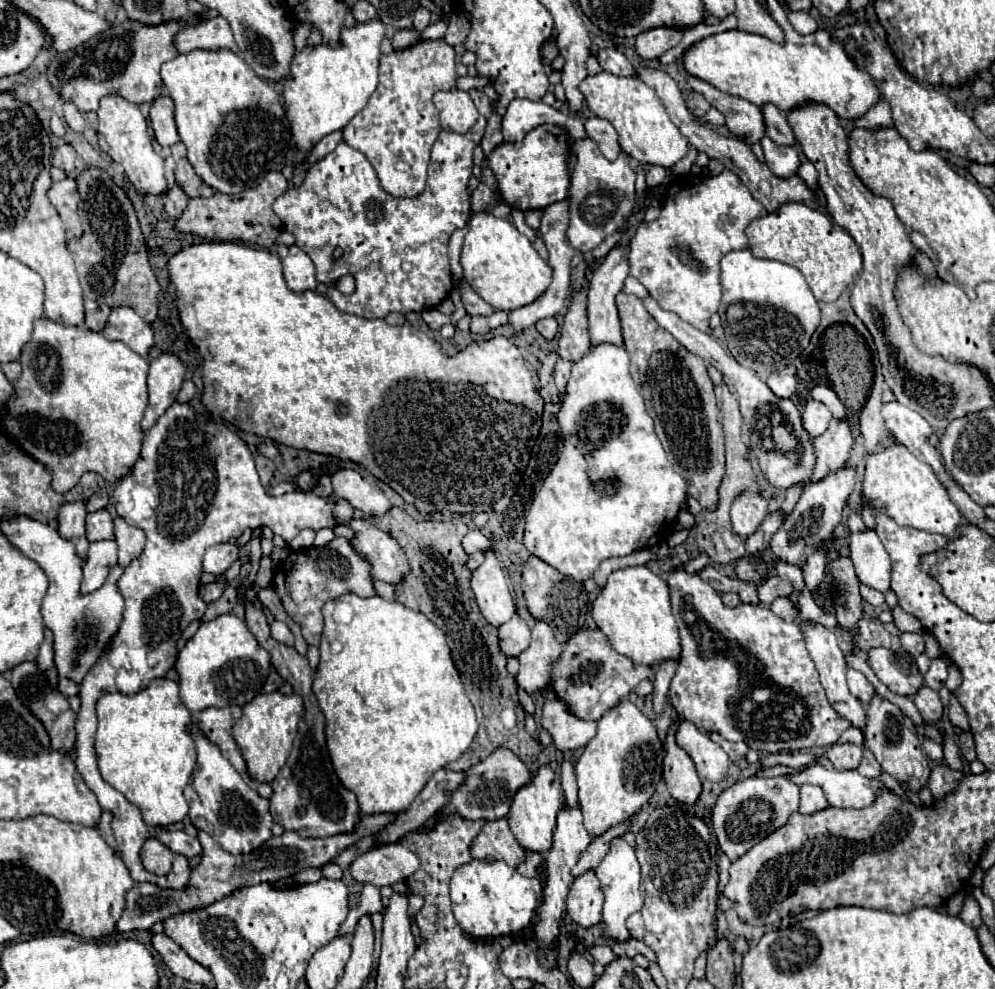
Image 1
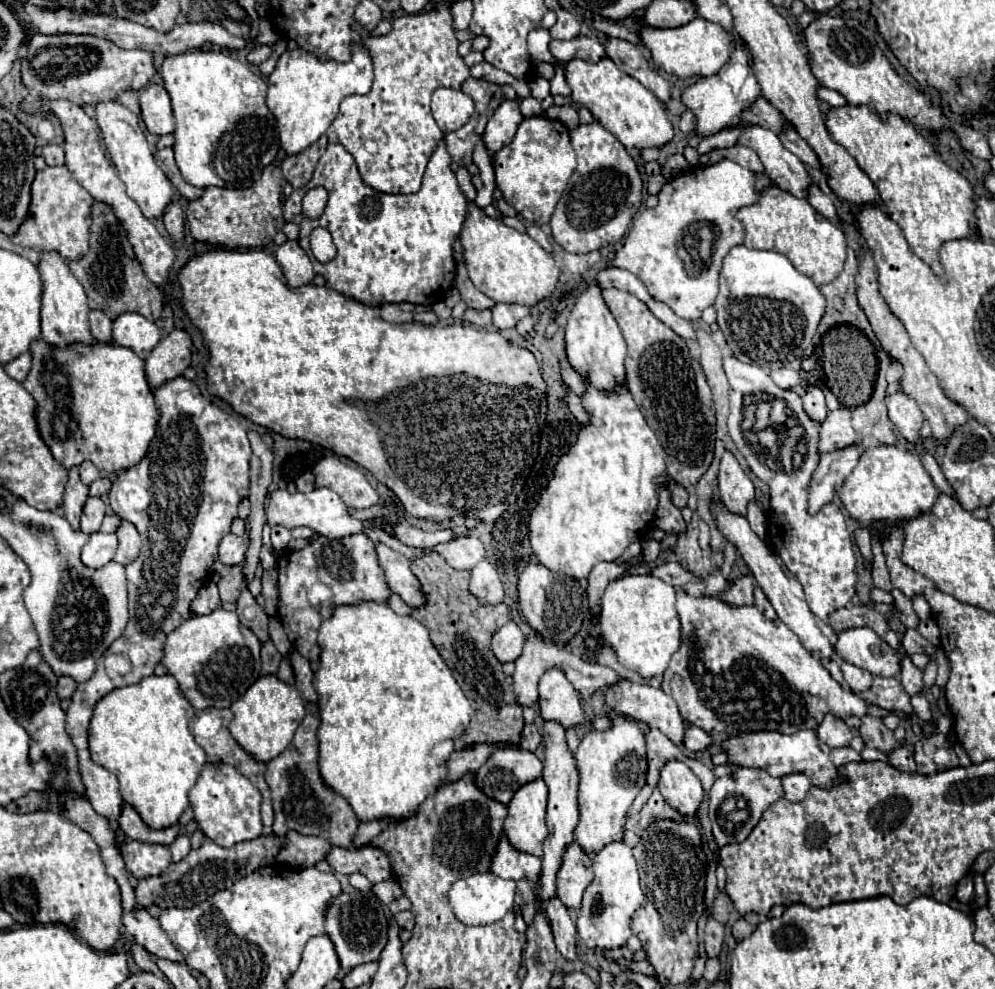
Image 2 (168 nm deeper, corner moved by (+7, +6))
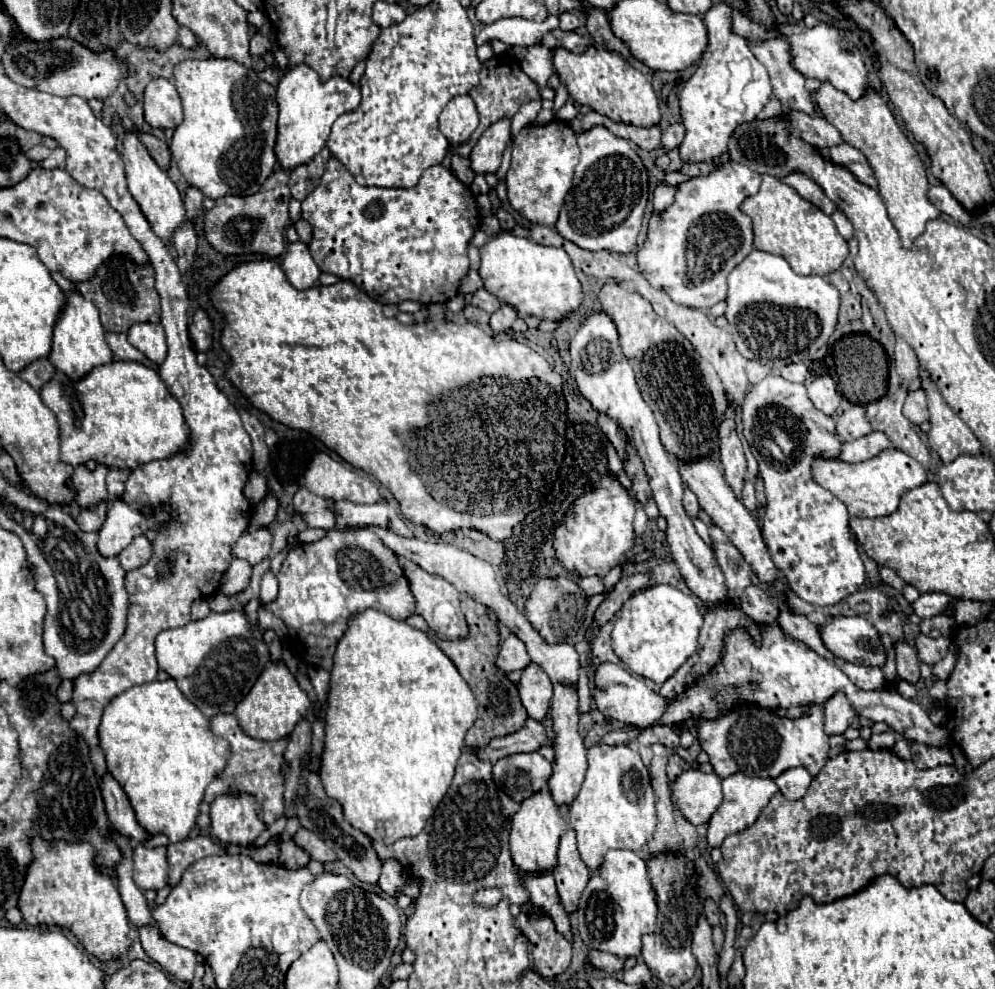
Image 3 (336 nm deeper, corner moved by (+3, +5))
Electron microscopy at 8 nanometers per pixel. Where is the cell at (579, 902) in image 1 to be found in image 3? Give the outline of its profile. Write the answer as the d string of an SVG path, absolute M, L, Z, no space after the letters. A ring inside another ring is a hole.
M569 828L561 842L559 842L559 864L553 872L557 890L559 890L559 900L563 902L563 908L571 914L577 910L581 892L585 890L587 882L589 882L589 868L585 866L585 862L579 856L577 850L577 840L575 840L575 830Z

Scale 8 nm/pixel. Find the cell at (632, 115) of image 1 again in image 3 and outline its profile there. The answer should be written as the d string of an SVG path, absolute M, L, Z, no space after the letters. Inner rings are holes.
M589 46L583 54L575 54L563 48L555 48L553 70L557 72L557 76L561 78L569 96L575 102L585 104L593 108L595 112L609 116L615 122L625 122L635 126L653 126L661 118L659 102L651 82L617 52Z

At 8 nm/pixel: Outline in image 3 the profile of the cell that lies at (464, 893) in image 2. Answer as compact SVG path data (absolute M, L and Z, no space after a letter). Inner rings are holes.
M493 888L493 890L479 890L477 894L475 894L475 898L477 898L477 902L479 904L487 904L487 906L493 906L493 904L497 904L499 900L501 900L501 890L497 890L497 888Z

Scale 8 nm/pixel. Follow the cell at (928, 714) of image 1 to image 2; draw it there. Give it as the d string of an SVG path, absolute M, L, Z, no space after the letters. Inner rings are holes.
M905 657L901 661L901 683L905 687L905 691L913 697L913 695L921 695L923 689L923 681L921 681L921 669L917 669L909 657Z

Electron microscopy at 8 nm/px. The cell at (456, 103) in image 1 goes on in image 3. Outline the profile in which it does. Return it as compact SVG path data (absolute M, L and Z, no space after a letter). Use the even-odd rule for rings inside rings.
M469 94L455 96L439 116L439 130L445 134L451 146L461 146L469 140L479 124L477 108Z

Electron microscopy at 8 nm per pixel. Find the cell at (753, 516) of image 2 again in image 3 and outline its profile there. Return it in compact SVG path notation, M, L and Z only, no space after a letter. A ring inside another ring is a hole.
M745 482L743 492L741 492L741 502L745 504L745 508L747 508L747 510L755 512L757 502L755 502L755 490L753 490L753 484L751 484L751 482Z

